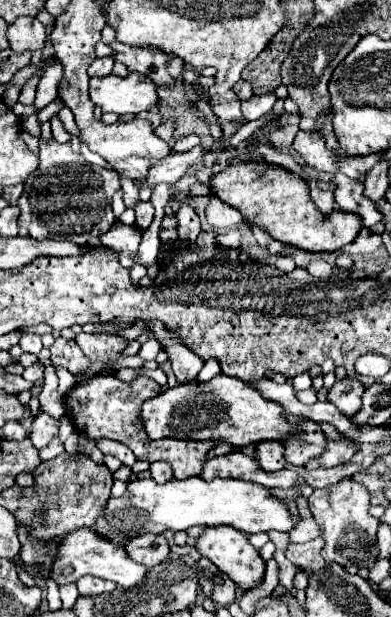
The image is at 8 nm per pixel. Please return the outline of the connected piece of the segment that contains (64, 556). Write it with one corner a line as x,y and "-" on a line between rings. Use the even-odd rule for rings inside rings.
87,527
87,529
77,529
73,533
67,533
67,537
63,539
63,543
59,547
59,557
55,559
49,575
59,585
77,583
81,577
93,575
93,577
99,577
99,579
109,579
109,581
113,581
113,583
117,583
125,589
133,589
133,587
139,587
139,585
145,583
147,573
149,573
149,569
141,563
135,563
123,547
113,545
111,541
99,537
97,533
93,533
93,529

